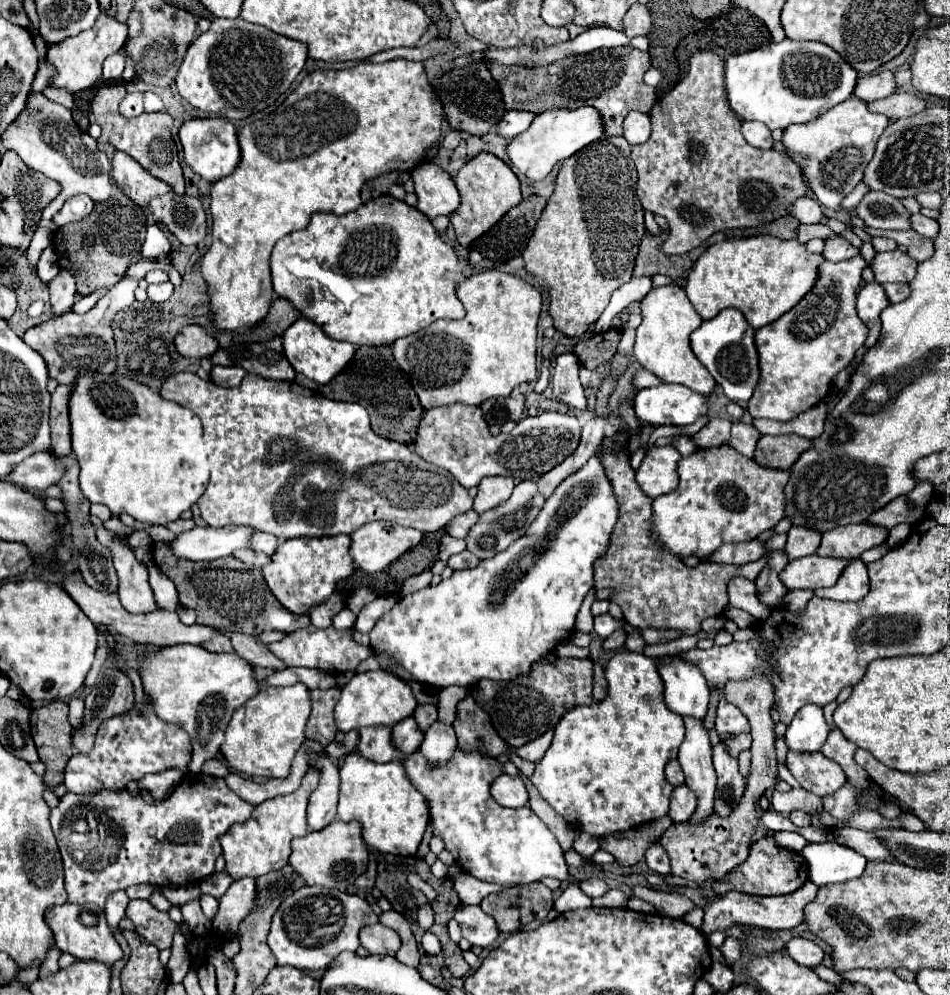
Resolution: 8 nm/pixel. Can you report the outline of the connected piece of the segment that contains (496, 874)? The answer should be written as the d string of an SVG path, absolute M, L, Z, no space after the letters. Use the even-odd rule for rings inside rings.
M458 749L450 767L426 771L422 753L416 751L404 759L404 767L428 801L434 835L444 839L464 873L498 885L526 885L542 877L564 881L568 877L564 851L540 817L532 809L506 809L492 799L490 783L502 773L502 765L496 765L494 759Z

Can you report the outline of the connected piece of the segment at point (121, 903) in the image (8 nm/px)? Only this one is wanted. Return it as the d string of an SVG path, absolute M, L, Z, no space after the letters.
M118 891L118 893L114 893L114 895L110 895L108 897L108 901L106 901L106 907L104 907L104 913L106 913L106 921L108 921L108 925L114 929L118 923L120 923L120 919L124 917L124 911L126 911L126 905L128 905L128 895L124 893L124 891Z

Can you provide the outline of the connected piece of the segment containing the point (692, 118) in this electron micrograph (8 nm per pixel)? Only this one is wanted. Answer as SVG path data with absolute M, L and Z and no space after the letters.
M698 51L690 57L688 75L666 93L650 111L652 135L644 145L632 147L632 159L638 171L638 199L644 209L660 215L670 225L670 235L662 245L668 255L682 255L698 247L712 233L726 229L760 227L784 215L788 207L808 193L800 167L774 149L762 151L746 143L740 133L742 121L726 107L724 61L712 51Z

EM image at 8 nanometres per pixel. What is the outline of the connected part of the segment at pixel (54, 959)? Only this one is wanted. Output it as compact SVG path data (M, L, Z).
M52 945L52 949L48 951L46 960L39 969L39 976L43 977L56 973L59 970L58 960L61 955L62 952L56 947L56 945Z

